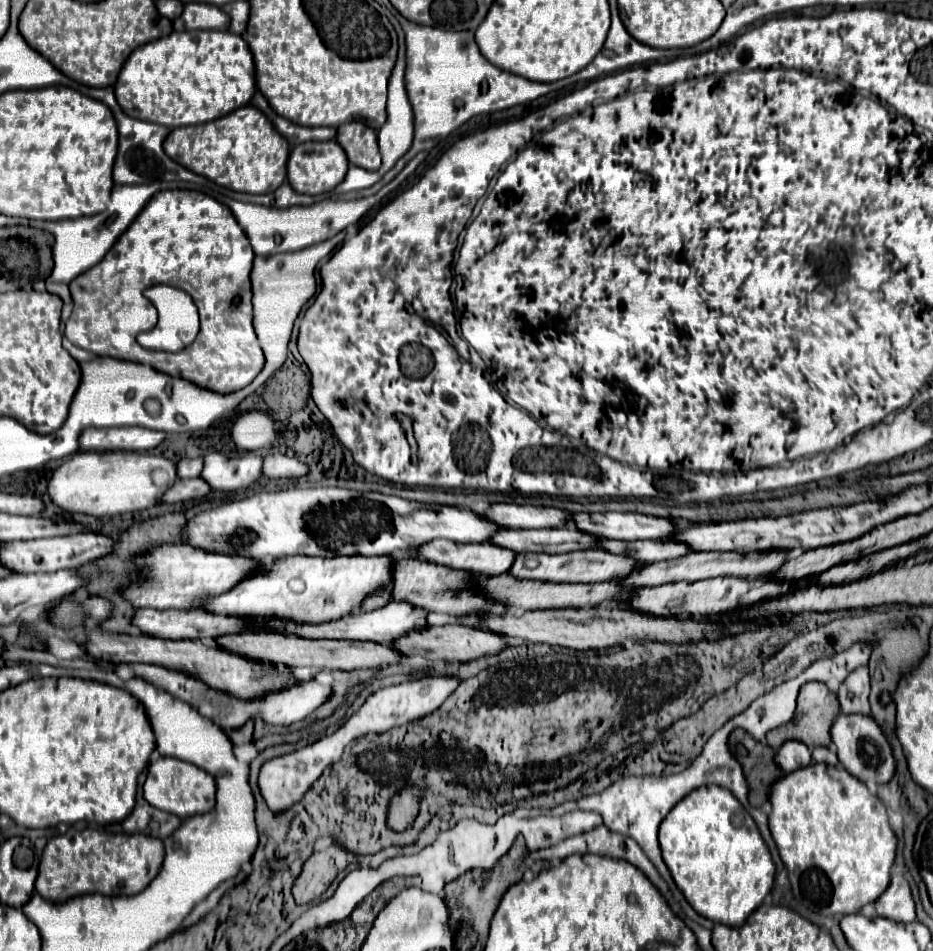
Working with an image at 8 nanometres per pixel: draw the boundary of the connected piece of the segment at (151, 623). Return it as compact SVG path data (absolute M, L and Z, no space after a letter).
M137 609L131 625L151 637L161 637L161 639L189 639L189 641L201 641L201 639L217 639L227 633L243 633L247 627L239 617L223 617L215 613L207 613L203 609L167 609L167 611L157 611L157 609Z

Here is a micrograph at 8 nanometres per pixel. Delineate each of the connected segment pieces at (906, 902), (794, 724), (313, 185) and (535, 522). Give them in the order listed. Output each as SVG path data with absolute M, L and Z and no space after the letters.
M893 873L891 885L877 899L875 909L881 917L893 919L893 921L901 921L901 923L915 921L915 901L913 901L909 883L901 873Z
M807 683L799 691L795 719L787 725L787 737L803 741L807 747L829 747L831 725L839 715L837 695L831 695L823 683Z
M307 141L301 145L295 145L289 153L287 161L287 181L297 193L305 195L321 195L333 191L343 179L349 169L345 151L337 141Z
M495 503L481 517L493 521L501 529L539 529L539 527L573 527L569 523L569 513L555 507L535 507L535 505L515 505L515 503Z

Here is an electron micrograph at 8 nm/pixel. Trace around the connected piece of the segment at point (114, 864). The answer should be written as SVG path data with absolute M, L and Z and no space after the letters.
M69 829L45 845L39 863L35 891L47 901L65 901L81 893L137 895L159 873L163 863L163 841L145 835L99 833L97 829Z

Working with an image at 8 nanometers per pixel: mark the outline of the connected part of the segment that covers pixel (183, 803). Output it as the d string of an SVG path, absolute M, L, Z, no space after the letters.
M159 757L157 761L149 763L143 791L145 791L143 797L153 807L175 813L181 819L209 813L215 807L215 779L207 771L199 769L197 765L191 765L173 757Z

